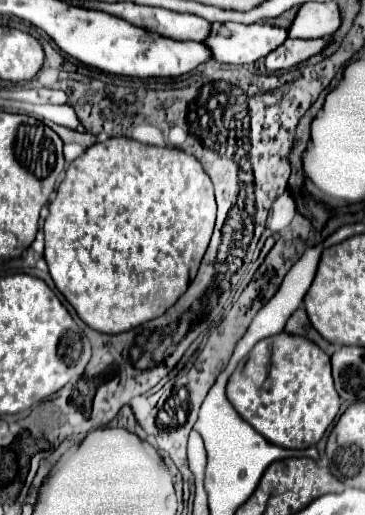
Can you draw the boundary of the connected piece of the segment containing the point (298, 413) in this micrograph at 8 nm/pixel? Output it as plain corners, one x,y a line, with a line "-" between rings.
287,333
267,337
251,349
245,365
237,367
229,377
227,399
257,433
287,449
307,449
315,445
339,413
341,405
333,387
329,357
307,337

